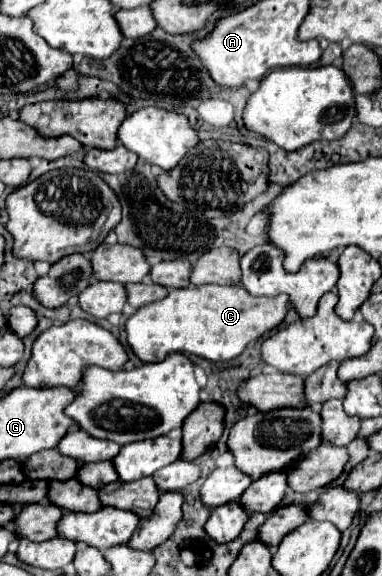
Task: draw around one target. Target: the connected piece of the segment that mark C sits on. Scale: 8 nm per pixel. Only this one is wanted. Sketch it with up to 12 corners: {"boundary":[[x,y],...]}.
{"boundary":[[171,290],[125,324],[143,362],[237,358],[277,328],[287,294]]}

